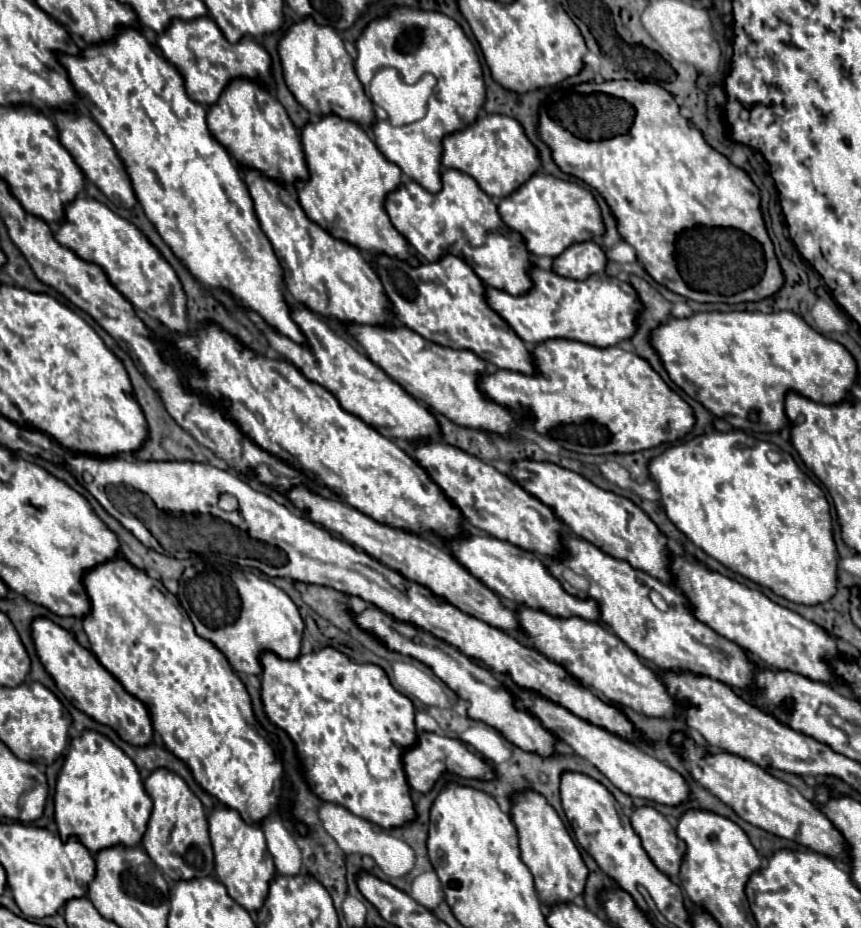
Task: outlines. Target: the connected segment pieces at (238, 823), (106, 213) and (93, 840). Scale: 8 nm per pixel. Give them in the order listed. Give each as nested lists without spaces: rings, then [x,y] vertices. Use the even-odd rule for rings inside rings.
[[[216,806],[208,816],[208,824],[210,824],[210,838],[214,848],[214,864],[218,880],[226,886],[228,894],[240,906],[244,906],[248,912],[256,912],[262,906],[268,894],[268,884],[276,874],[262,830],[256,824],[244,822],[236,810],[226,806]]]
[[[78,196],[64,206],[64,220],[58,222],[54,238],[70,248],[82,260],[104,270],[108,280],[148,318],[160,322],[172,332],[186,332],[186,296],[174,268],[160,256],[160,252],[140,234],[128,220],[114,214],[106,204]],[[154,306],[154,310],[152,310]]]
[[[84,730],[78,738],[70,740],[68,754],[56,776],[56,792],[54,792],[54,820],[58,824],[62,840],[66,840],[68,836],[76,836],[90,852],[98,852],[114,844],[136,846],[146,830],[150,808],[152,800],[144,790],[136,764],[108,736],[96,730]]]

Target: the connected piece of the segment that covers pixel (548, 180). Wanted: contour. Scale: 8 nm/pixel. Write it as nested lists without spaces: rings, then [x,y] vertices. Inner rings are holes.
[[[534,174],[510,196],[498,202],[498,212],[504,224],[524,238],[528,252],[536,256],[554,258],[570,244],[586,242],[604,234],[600,208],[592,192],[578,186],[576,182],[566,182],[550,174]]]

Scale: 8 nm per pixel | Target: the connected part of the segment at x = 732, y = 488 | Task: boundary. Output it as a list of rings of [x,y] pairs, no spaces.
[[[708,430],[690,442],[674,444],[664,454],[652,458],[648,470],[652,480],[658,484],[670,522],[686,534],[694,546],[702,548],[732,572],[770,588],[774,594],[790,602],[810,606],[820,604],[836,592],[838,554],[832,538],[830,504],[820,486],[816,486],[806,472],[798,468],[794,458],[786,452],[786,458],[781,460],[777,450],[774,444],[748,436],[742,430]]]

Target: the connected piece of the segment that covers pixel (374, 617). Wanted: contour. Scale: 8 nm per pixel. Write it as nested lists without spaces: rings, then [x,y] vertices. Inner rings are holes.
[[[364,610],[362,614],[354,616],[356,624],[368,632],[372,632],[380,642],[384,642],[390,650],[396,650],[400,654],[412,656],[420,662],[424,662],[426,666],[432,668],[432,672],[444,680],[460,698],[470,702],[468,708],[468,716],[474,720],[480,720],[492,728],[496,728],[498,732],[502,732],[502,736],[506,736],[514,746],[528,750],[528,752],[536,752],[542,756],[550,756],[556,748],[556,738],[528,712],[520,712],[514,708],[514,698],[510,696],[508,688],[502,684],[502,680],[498,676],[494,676],[488,668],[476,664],[472,658],[468,658],[466,654],[462,654],[460,650],[456,650],[454,646],[446,644],[440,638],[434,638],[432,634],[414,628],[412,624],[404,624],[404,622],[396,622],[394,618],[390,618],[386,612],[380,610]]]

